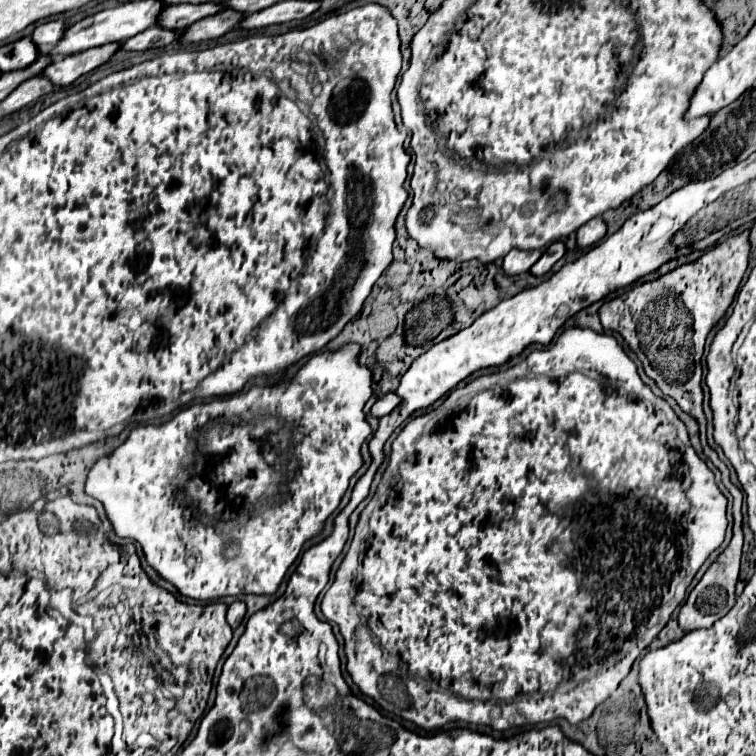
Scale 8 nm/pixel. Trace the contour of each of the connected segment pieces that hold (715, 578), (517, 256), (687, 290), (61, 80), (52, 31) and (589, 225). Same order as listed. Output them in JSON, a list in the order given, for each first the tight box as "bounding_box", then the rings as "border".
[{"bounding_box":[678,446,744,632],"border":[[[708,446],[708,458],[712,460],[712,464],[720,470],[722,474],[722,484],[728,488],[728,492],[734,496],[734,536],[730,540],[730,544],[724,548],[724,552],[710,564],[710,568],[706,570],[706,574],[702,576],[702,580],[694,586],[694,590],[688,594],[684,606],[680,608],[678,614],[678,624],[684,632],[688,630],[696,630],[696,628],[708,628],[712,626],[716,620],[720,620],[722,616],[726,616],[730,612],[730,608],[736,603],[736,584],[740,573],[740,552],[742,552],[744,534],[742,531],[743,516],[740,514],[740,506],[742,506],[742,492],[730,482],[730,472],[726,468],[724,462],[718,460],[718,454]]]},{"bounding_box":[502,250,540,274],"border":[[[510,250],[504,258],[502,268],[506,274],[522,274],[528,272],[540,260],[540,256],[540,250]]]},{"bounding_box":[600,232,750,444],"border":[[[742,232],[740,236],[728,238],[726,242],[718,244],[704,256],[700,256],[696,262],[680,266],[666,276],[654,280],[654,282],[644,282],[628,292],[624,292],[618,298],[612,298],[602,304],[600,308],[600,320],[604,330],[614,330],[622,334],[630,350],[638,356],[638,360],[644,366],[646,376],[650,376],[658,388],[662,390],[664,396],[670,396],[676,400],[676,404],[690,416],[694,416],[700,424],[700,438],[706,444],[706,416],[702,412],[702,352],[706,344],[708,332],[720,322],[720,318],[726,314],[728,306],[734,300],[734,294],[738,290],[738,284],[746,272],[748,266],[748,254],[750,254],[750,244],[748,244],[748,232]]]},{"bounding_box":[42,42,120,86],"border":[[[112,42],[108,46],[98,46],[98,48],[90,48],[78,54],[72,54],[68,58],[56,58],[42,76],[50,78],[56,86],[68,86],[74,80],[78,80],[80,76],[92,72],[94,68],[102,66],[104,62],[108,62],[118,50],[120,50],[120,42]]]},{"bounding_box":[34,20,68,48],"border":[[[50,20],[50,22],[44,22],[44,24],[40,24],[36,30],[34,30],[34,44],[38,46],[38,48],[52,48],[52,46],[56,46],[56,42],[60,42],[60,38],[64,36],[64,30],[66,30],[68,26],[62,22],[62,20]]]},{"bounding_box":[578,218,608,248],"border":[[[592,218],[592,222],[586,222],[578,230],[578,246],[586,248],[592,244],[598,244],[606,236],[606,230],[608,230],[608,226],[602,218]]]}]

